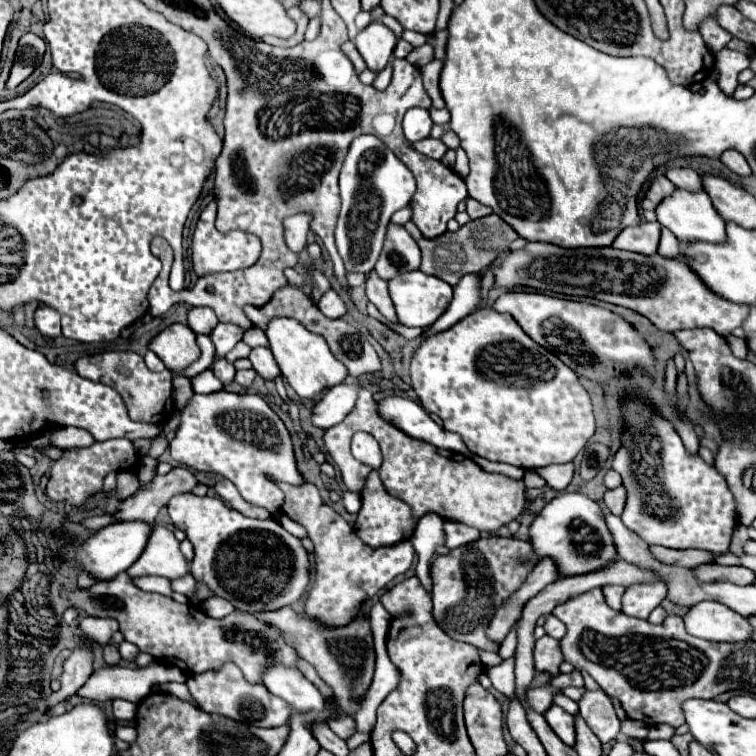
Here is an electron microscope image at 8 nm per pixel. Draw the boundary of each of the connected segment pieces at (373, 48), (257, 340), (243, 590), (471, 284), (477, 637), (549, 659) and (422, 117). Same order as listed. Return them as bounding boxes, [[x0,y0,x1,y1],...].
[[355,22,395,72],[243,327,269,348],[167,492,309,612],[427,274,481,336],[431,536,533,650],[535,634,563,676],[403,108,433,142]]

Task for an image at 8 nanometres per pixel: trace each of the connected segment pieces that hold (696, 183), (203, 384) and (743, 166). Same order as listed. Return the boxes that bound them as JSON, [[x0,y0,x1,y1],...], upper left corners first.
[[665,166,703,190],[191,368,223,394],[721,150,752,177]]

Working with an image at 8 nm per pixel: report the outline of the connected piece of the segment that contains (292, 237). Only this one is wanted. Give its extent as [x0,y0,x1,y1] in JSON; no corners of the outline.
[283,214,311,252]

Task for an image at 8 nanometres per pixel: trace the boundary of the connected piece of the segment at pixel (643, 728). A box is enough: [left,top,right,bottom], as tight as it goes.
[621,718,649,739]

